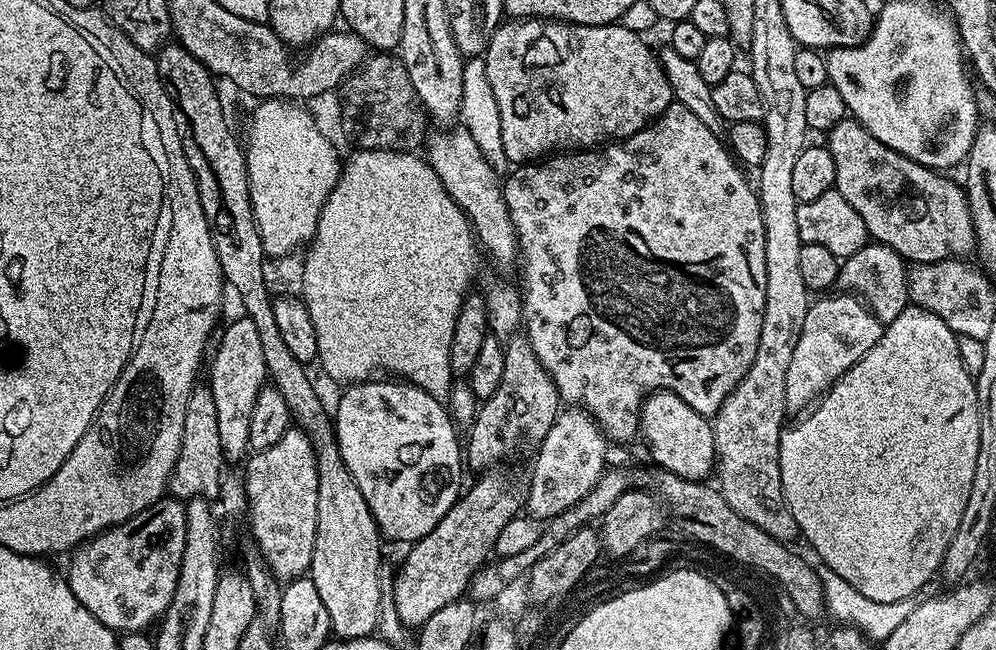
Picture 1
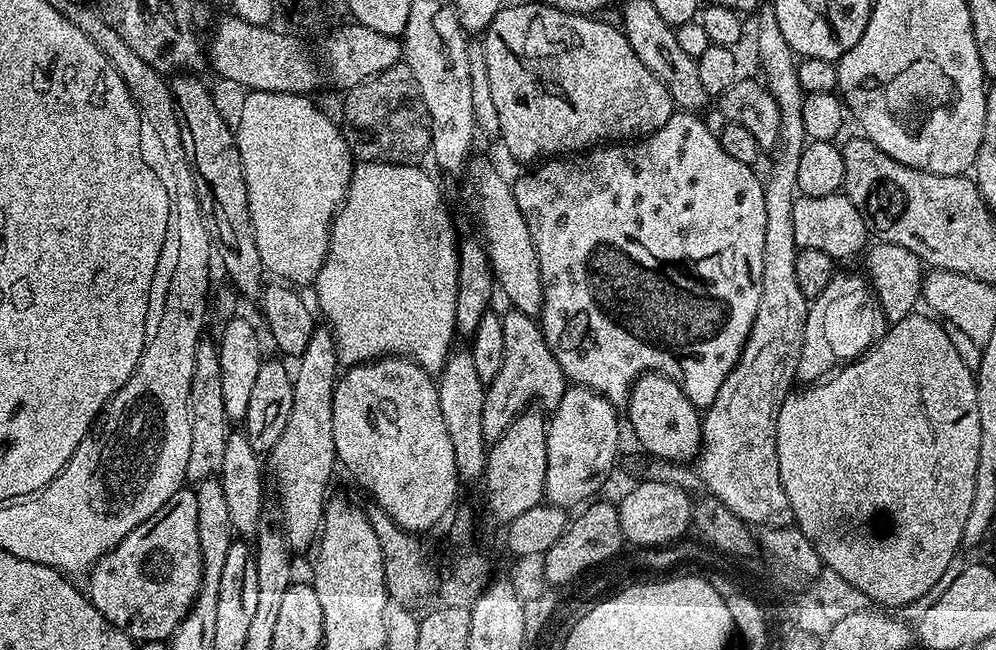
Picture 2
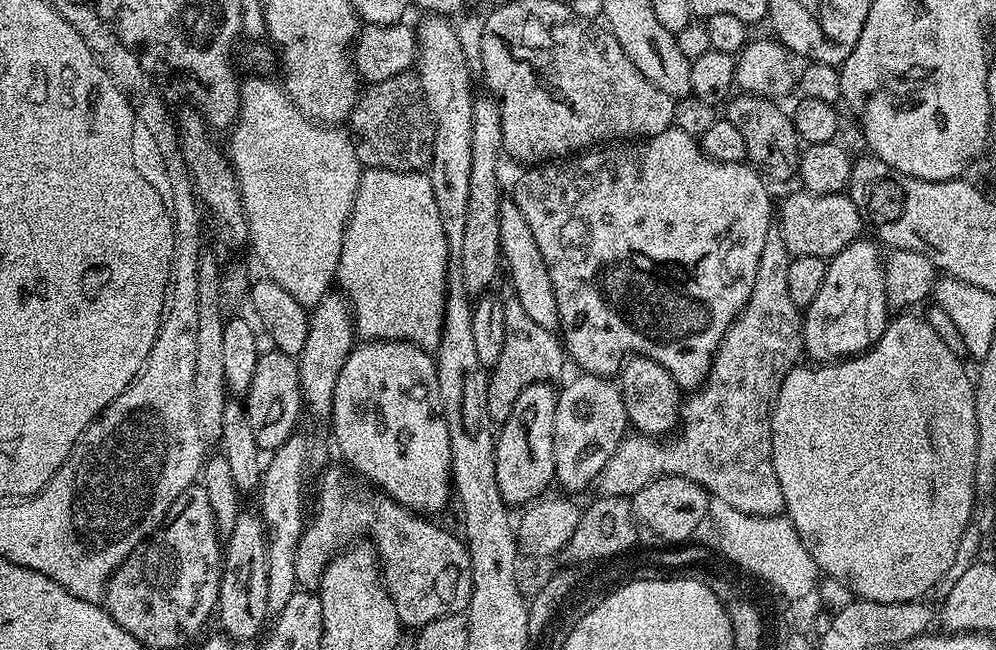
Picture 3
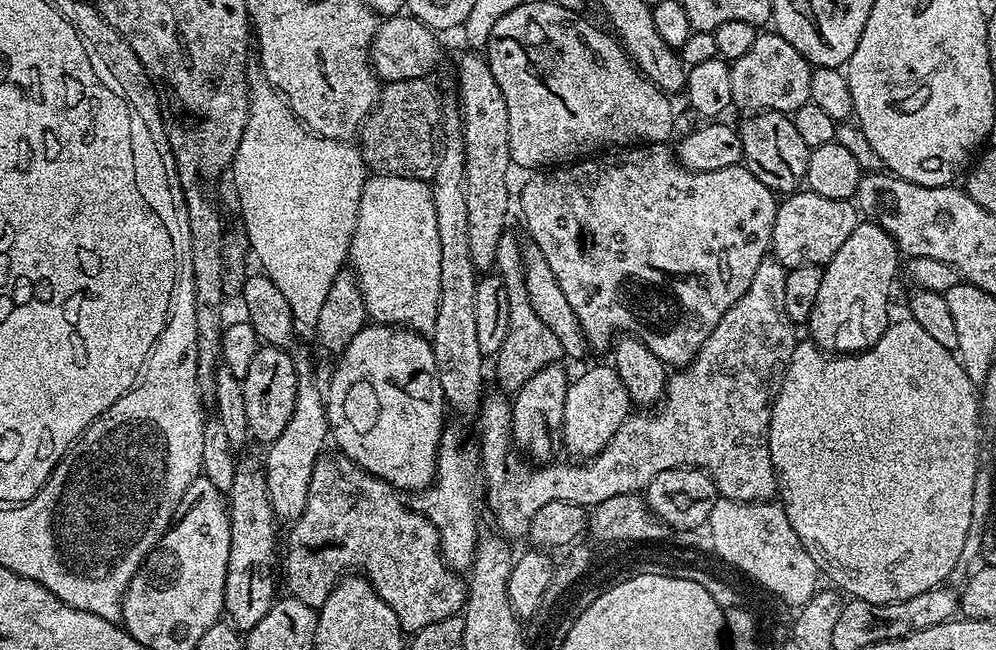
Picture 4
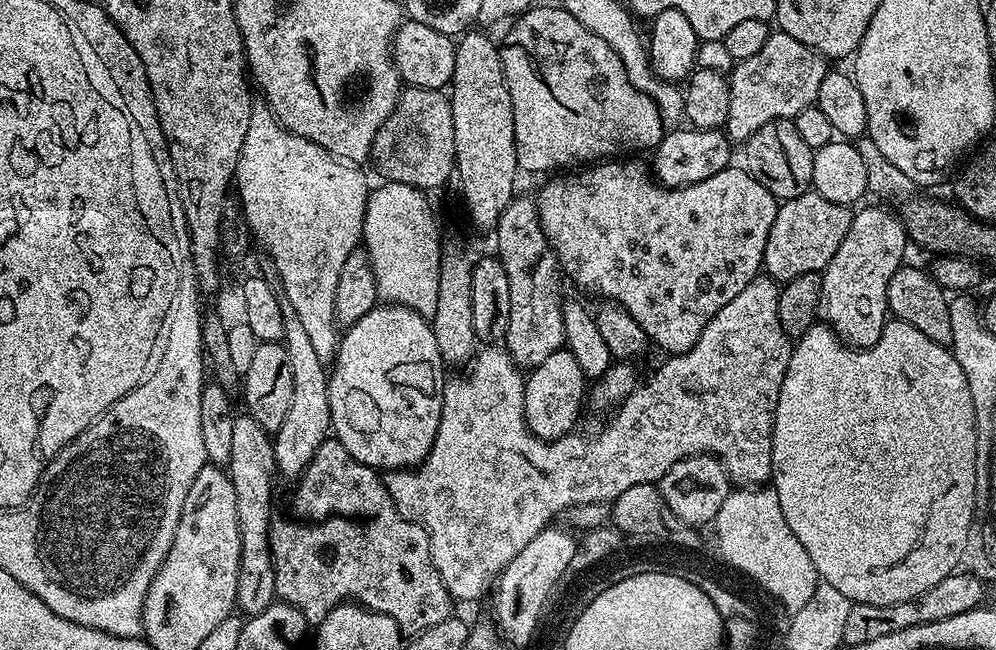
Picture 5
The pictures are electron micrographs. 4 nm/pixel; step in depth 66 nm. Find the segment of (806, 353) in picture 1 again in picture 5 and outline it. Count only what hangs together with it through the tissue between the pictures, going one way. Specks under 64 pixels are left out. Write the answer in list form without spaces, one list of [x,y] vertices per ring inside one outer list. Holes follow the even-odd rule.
[[[861,207],[850,222],[850,230],[846,230],[846,238],[842,238],[842,246],[834,250],[834,258],[822,273],[822,294],[820,295],[819,319],[827,324],[845,345],[857,350],[874,346],[882,334],[888,311],[888,283],[890,278],[905,263],[904,251],[910,248],[908,231],[904,229],[904,221],[899,215],[887,212],[884,208]]]

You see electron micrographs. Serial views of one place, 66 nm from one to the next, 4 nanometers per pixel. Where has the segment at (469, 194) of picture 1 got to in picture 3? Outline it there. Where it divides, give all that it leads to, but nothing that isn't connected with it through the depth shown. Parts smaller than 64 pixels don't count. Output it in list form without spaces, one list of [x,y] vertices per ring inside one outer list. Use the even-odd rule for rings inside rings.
[[[511,198],[500,201],[500,225],[498,226],[498,238],[500,239],[500,255],[503,267],[508,272],[508,280],[512,283],[511,295],[522,302],[522,310],[538,326],[559,329],[558,302],[554,298],[554,286],[550,282],[550,270],[546,270],[546,262],[542,258],[542,250],[538,250],[538,242],[534,242],[534,234],[522,218],[522,210]]]

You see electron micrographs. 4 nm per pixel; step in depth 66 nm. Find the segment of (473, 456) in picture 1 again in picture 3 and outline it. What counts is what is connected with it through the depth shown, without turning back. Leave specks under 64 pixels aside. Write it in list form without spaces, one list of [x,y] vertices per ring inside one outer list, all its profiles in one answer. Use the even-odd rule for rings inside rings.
[[[508,294],[503,297],[506,310],[506,338],[502,341],[502,354],[498,362],[490,369],[488,378],[488,418],[493,425],[500,426],[510,414],[518,394],[534,383],[555,382],[564,372],[566,353],[561,337],[553,329],[538,326],[522,310],[522,302]]]

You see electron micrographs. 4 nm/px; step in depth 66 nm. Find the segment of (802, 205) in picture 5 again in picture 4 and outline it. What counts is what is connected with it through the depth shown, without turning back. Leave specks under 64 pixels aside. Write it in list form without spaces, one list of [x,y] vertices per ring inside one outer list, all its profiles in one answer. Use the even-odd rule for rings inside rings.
[[[797,190],[785,195],[777,203],[770,245],[771,255],[786,270],[807,264],[823,266],[830,258],[834,258],[834,254],[838,254],[842,242],[846,242],[846,238],[854,234],[861,220],[861,213],[852,200],[822,198],[822,194]]]

